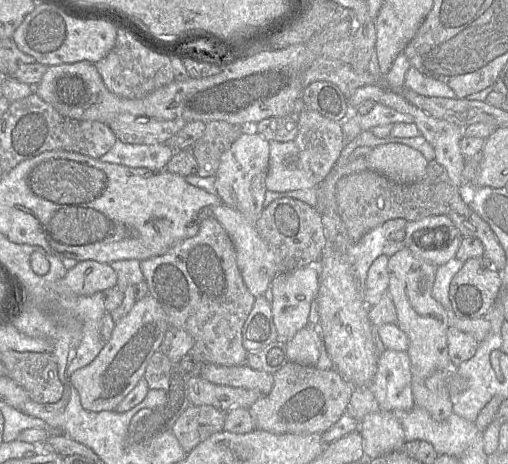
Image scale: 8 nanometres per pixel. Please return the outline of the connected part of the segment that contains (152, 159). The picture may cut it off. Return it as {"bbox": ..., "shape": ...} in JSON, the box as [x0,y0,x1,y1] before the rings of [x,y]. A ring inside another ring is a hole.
{"bbox":[99,139,175,170],"shape":[[[117,139],[112,148],[99,159],[103,162],[164,170],[175,151],[165,143],[130,144]]]}

